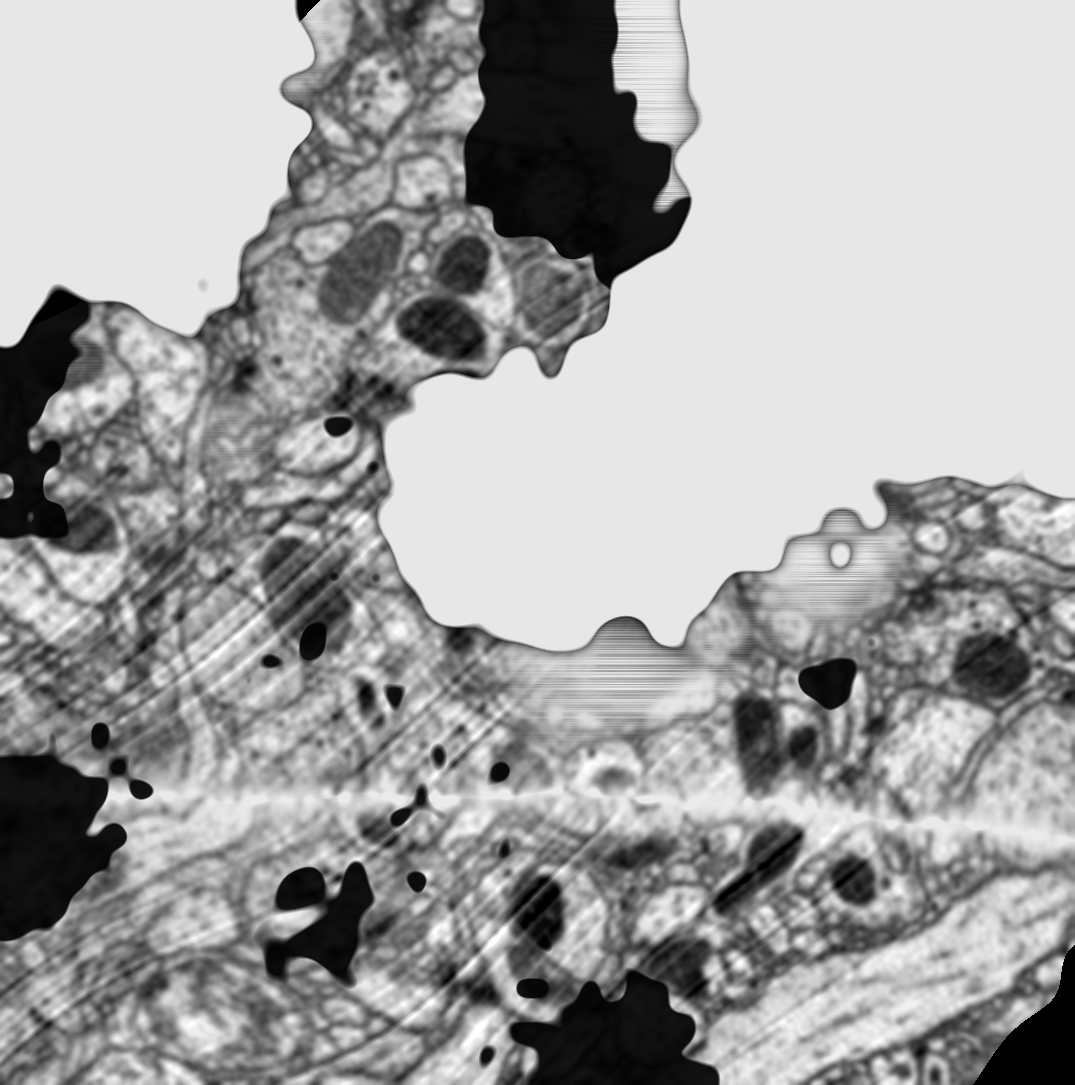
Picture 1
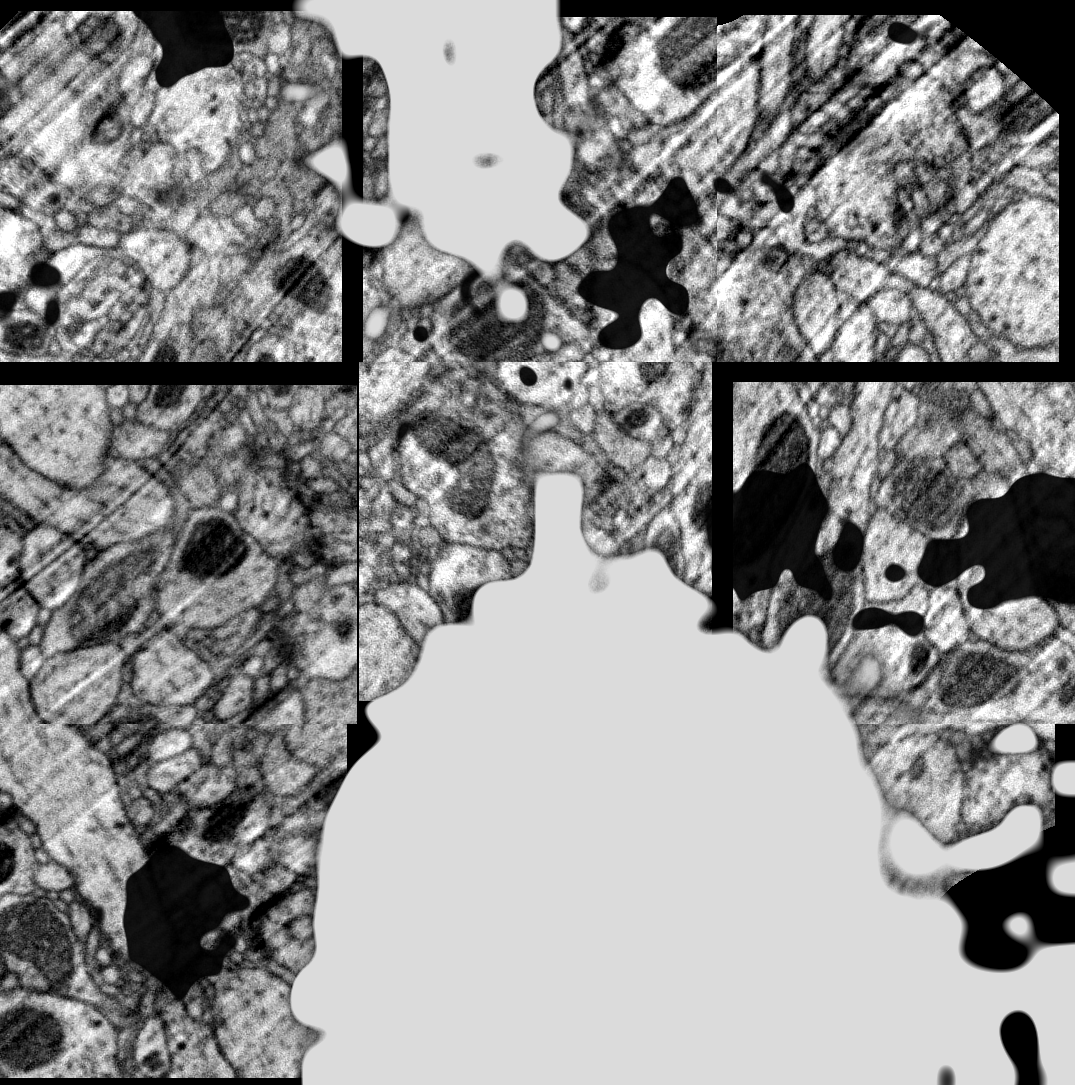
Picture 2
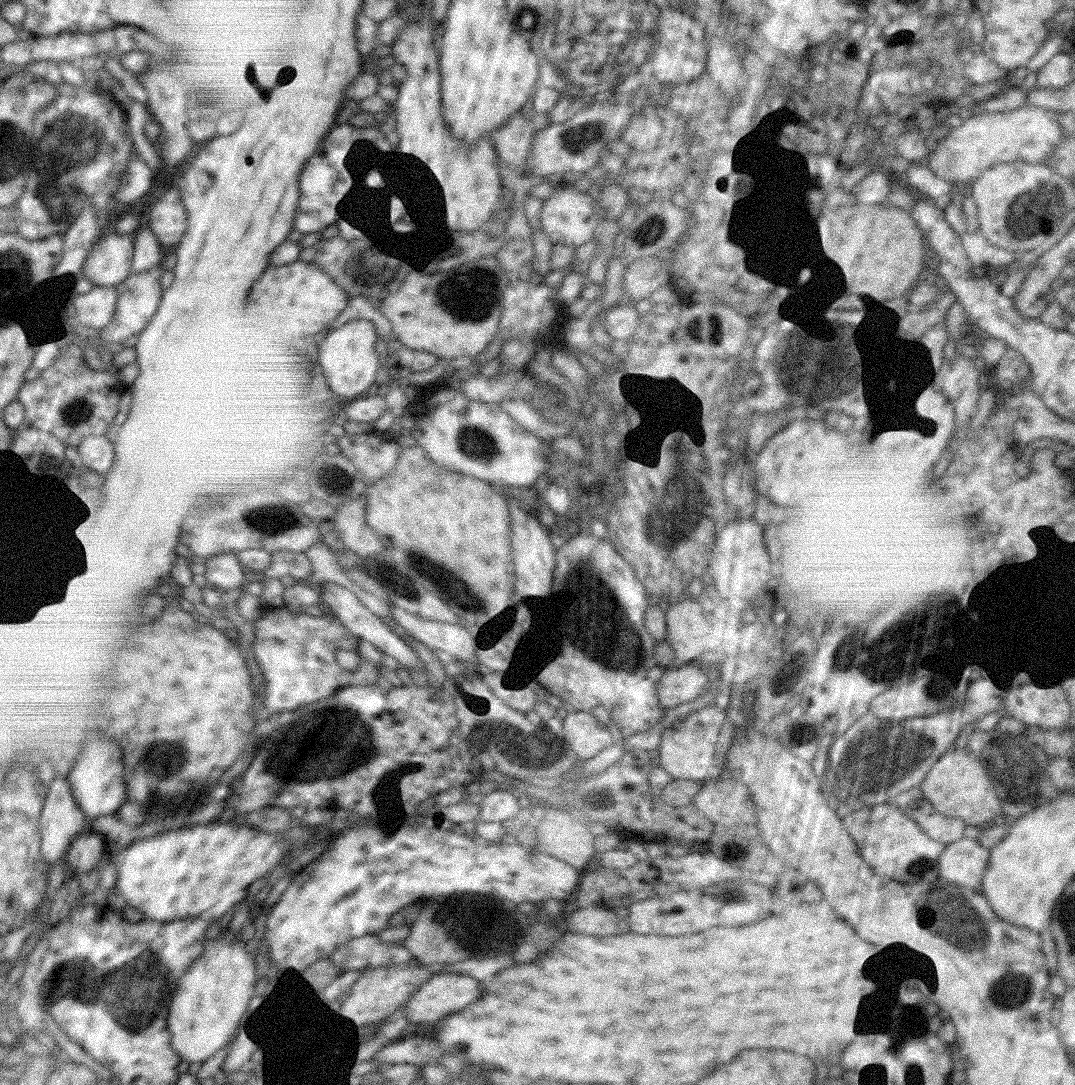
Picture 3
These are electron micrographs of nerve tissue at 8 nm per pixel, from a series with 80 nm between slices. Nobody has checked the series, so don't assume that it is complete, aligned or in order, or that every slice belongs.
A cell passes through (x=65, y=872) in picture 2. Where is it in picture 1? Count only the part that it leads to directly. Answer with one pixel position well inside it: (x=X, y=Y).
(x=896, y=1072)

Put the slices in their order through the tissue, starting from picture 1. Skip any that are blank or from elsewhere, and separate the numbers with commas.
1, 3, 2

